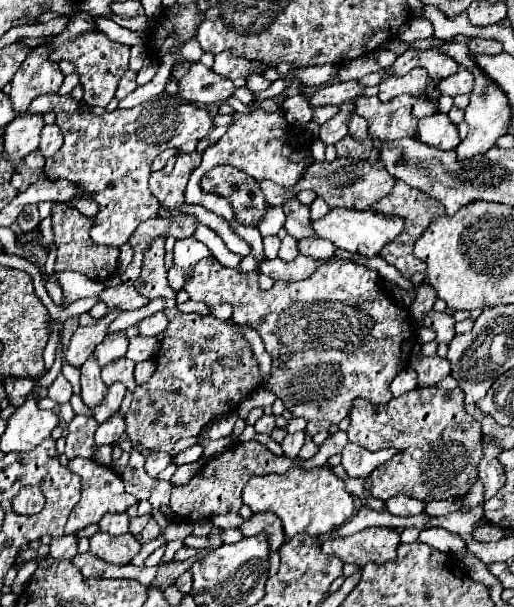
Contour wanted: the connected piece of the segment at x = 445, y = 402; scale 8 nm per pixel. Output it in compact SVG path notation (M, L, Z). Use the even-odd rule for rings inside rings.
M436 386L416 388L398 398L392 398L388 404L372 404L370 400L356 398L350 408L350 428L348 440L368 448L372 452L394 448L396 454L372 470L368 476L372 488L372 496L380 500L388 500L394 494L406 494L416 500L448 500L466 496L472 484L478 480L478 464L482 458L482 426L464 410L464 392L460 388L440 390Z

